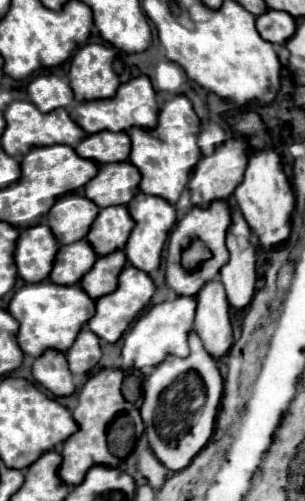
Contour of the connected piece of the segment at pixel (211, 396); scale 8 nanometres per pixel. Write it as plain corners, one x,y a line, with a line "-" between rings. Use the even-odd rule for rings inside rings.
189,332
189,348
191,348
191,354
187,358
169,356
165,362
161,362
153,370
153,374
143,384
145,402
141,406
141,418
145,422
145,432
147,432
147,438
149,438
149,446
155,452
155,456
173,472
183,470
193,460
193,456
207,444
207,440
211,438
213,428
215,428
215,416
217,416
221,394
223,394
223,378
221,378
221,372
217,368
217,362
203,348
203,342
195,332
-
177,380
183,382
181,434
177,430
171,434
171,430
169,430
169,434
165,434
165,438
163,438
163,434
157,428
155,410
159,406
159,396
163,394
163,390
173,386

